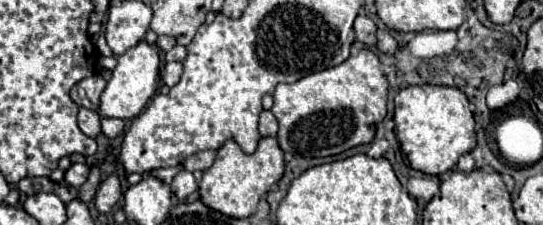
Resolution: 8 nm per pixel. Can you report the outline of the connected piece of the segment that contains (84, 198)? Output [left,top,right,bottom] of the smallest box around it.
[79,168,101,204]

